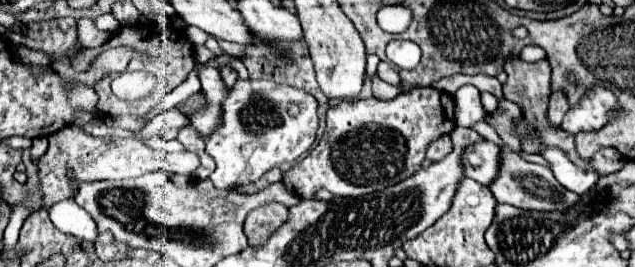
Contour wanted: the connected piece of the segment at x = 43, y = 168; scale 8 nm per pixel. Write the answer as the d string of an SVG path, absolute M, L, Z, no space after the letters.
M71 124L61 128L61 132L55 132L49 136L49 150L45 156L39 160L39 178L41 178L41 194L43 194L43 206L49 208L59 200L71 198L75 190L67 184L67 168L73 168L73 174L77 182L85 180L123 180L131 176L141 176L153 170L163 170L163 172L173 172L173 174L183 174L191 176L199 168L199 156L193 152L177 152L177 154L167 154L161 150L153 150L137 140L131 138L117 138L117 146L107 146L103 138L95 138L81 130L79 126Z

